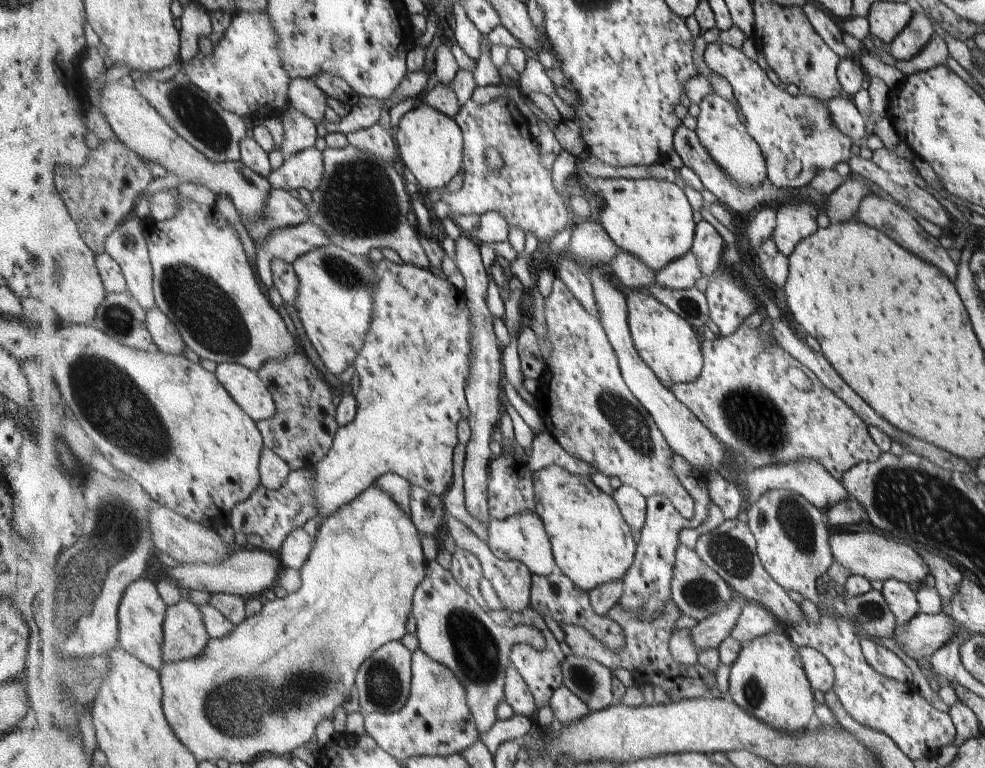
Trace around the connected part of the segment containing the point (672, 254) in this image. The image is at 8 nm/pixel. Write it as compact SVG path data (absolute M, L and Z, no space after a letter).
M579 171L582 186L604 200L599 221L621 249L642 258L659 272L670 262L688 254L696 235L695 214L681 186L667 180L628 179L625 177L593 178Z

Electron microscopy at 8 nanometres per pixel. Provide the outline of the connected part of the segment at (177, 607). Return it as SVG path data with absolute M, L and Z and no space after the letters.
M189 598L168 606L164 622L165 663L197 658L210 639L200 608Z

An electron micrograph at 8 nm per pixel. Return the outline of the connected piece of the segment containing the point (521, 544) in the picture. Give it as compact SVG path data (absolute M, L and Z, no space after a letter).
M523 511L504 519L492 519L488 532L488 546L500 559L522 562L531 569L533 575L551 575L558 571L549 533L538 513Z

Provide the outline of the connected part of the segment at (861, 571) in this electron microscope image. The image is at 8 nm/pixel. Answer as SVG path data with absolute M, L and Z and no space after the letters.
M835 532L830 535L834 560L847 568L852 575L863 575L869 580L885 582L887 579L897 579L905 584L911 582L930 582L928 566L923 558L913 548L897 539L885 538L879 532Z

